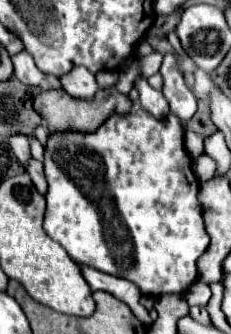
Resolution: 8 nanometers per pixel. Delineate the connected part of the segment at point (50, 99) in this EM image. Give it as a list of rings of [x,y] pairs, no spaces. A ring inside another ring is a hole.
[[[116,87],[100,89],[94,95],[94,101],[78,101],[70,97],[64,89],[50,89],[42,91],[34,99],[34,109],[48,121],[50,131],[96,131],[112,113],[128,113],[132,109],[132,101],[128,95],[122,95],[116,91]]]

